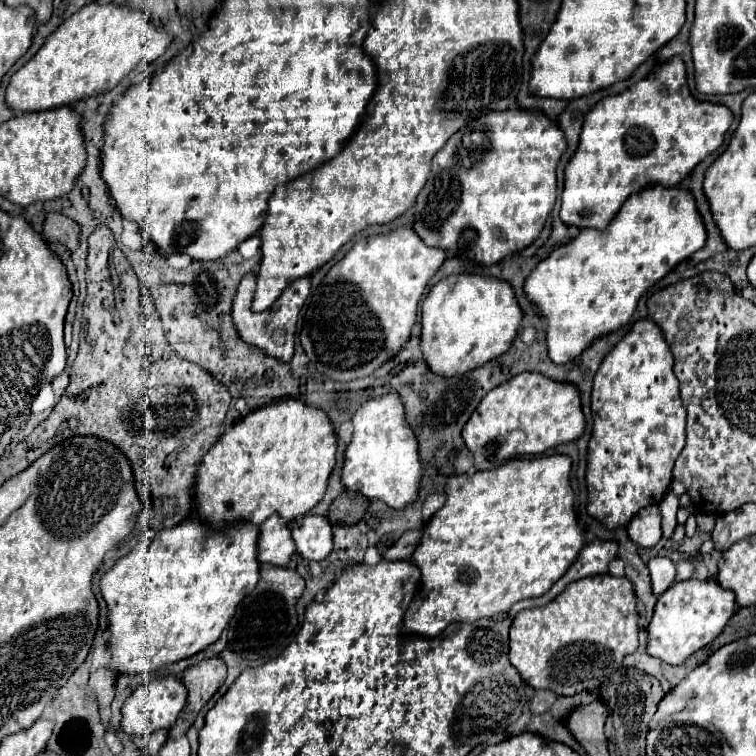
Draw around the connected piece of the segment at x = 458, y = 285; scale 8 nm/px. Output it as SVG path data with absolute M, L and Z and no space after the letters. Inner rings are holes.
M469 271L453 273L433 285L425 297L421 319L423 357L437 375L461 375L505 353L517 337L521 321L523 309L507 281Z

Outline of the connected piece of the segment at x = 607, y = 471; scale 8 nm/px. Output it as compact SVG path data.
M639 319L633 329L611 349L603 359L595 381L591 407L595 413L593 435L587 455L587 489L589 513L597 517L607 529L621 527L633 515L647 507L657 505L669 489L671 469L685 445L685 407L679 397L679 381L673 373L673 355L665 343L663 331L649 319Z

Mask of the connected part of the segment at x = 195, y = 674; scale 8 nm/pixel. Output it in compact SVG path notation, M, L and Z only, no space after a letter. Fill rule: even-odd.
M213 655L185 669L183 683L187 687L187 703L183 707L183 713L179 715L179 721L169 729L171 739L179 739L189 731L197 713L223 685L225 675L227 675L227 665L221 659L221 655Z

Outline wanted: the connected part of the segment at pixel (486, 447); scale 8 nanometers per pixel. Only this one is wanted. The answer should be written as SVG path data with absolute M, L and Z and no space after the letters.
M527 371L527 373L519 373L511 381L497 385L495 389L491 389L491 393L483 397L483 401L479 403L475 413L471 413L467 425L463 427L463 439L465 445L471 449L471 453L481 453L489 461L507 461L519 455L543 453L561 443L571 443L579 439L583 431L585 431L585 415L581 409L579 389L573 383L553 381L541 373Z

